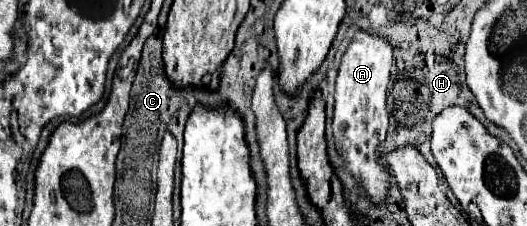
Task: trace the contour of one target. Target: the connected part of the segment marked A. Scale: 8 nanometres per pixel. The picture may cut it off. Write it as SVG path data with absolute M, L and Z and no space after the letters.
M359 30L347 52L343 54L341 68L335 84L335 114L333 114L333 136L337 146L347 160L351 172L361 178L363 186L371 194L371 198L381 204L387 192L389 174L383 170L377 158L377 148L387 136L389 112L387 112L387 86L391 80L391 64L393 64L395 46L379 34Z

